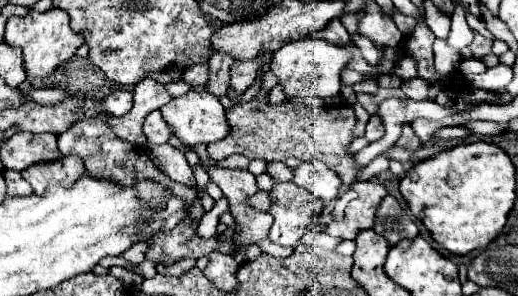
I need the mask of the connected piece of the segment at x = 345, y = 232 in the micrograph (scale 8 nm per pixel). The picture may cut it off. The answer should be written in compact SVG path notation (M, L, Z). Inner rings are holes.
M356 181L352 189L358 193L358 199L348 203L342 221L332 223L334 203L330 203L318 215L318 221L314 221L314 225L318 227L326 225L326 233L342 237L342 239L356 239L356 235L362 229L370 229L376 223L376 209L380 207L388 191L382 183L374 183L374 181Z

